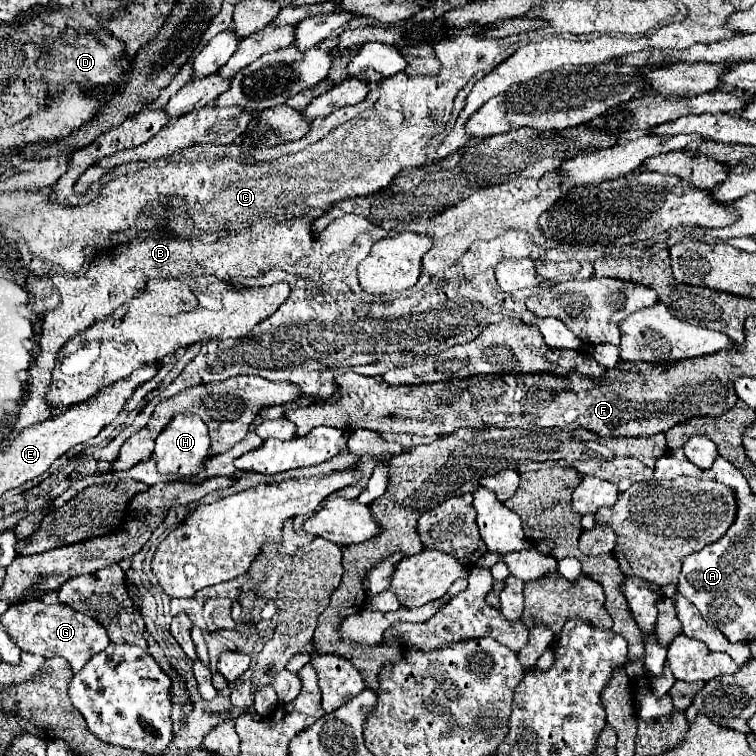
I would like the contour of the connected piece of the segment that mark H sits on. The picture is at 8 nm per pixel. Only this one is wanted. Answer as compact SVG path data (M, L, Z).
M176 413L155 440L154 455L160 473L186 473L194 477L208 459L208 427L196 415Z

